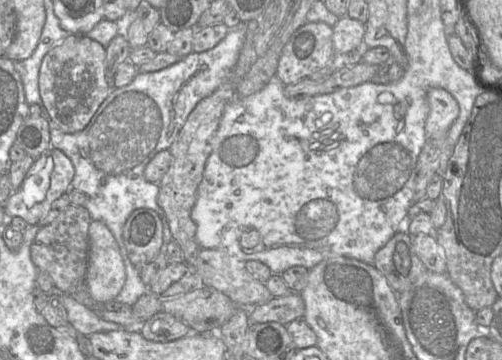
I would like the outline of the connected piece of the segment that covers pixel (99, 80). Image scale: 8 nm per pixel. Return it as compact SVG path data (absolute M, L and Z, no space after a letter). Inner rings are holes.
M69 35L43 58L39 72L41 99L51 119L65 133L83 130L112 88L106 78L106 48L86 35Z

